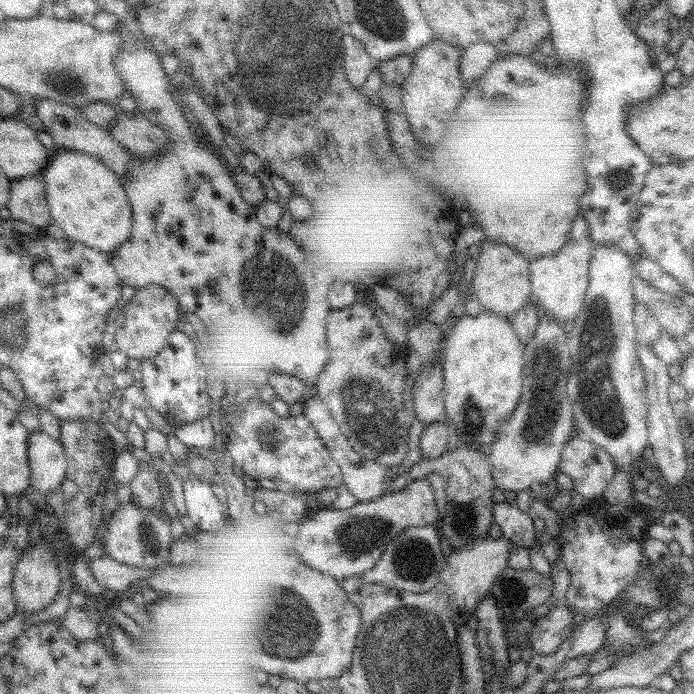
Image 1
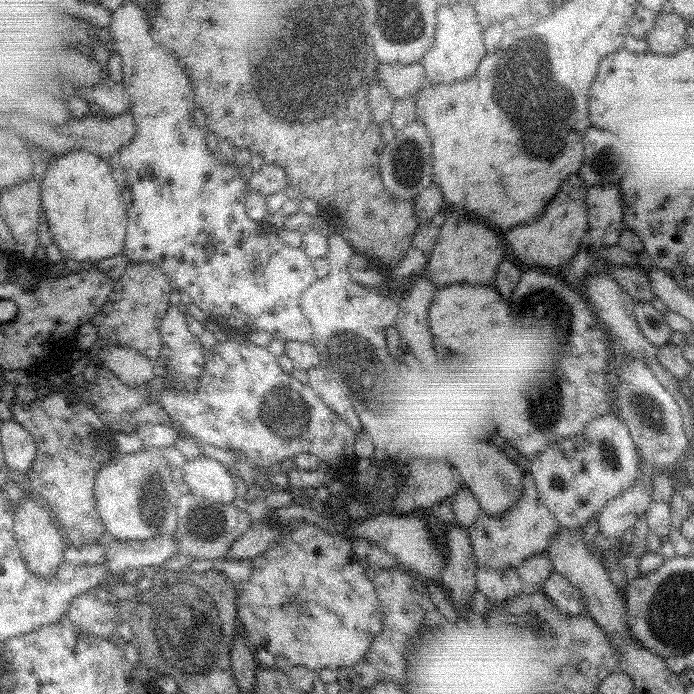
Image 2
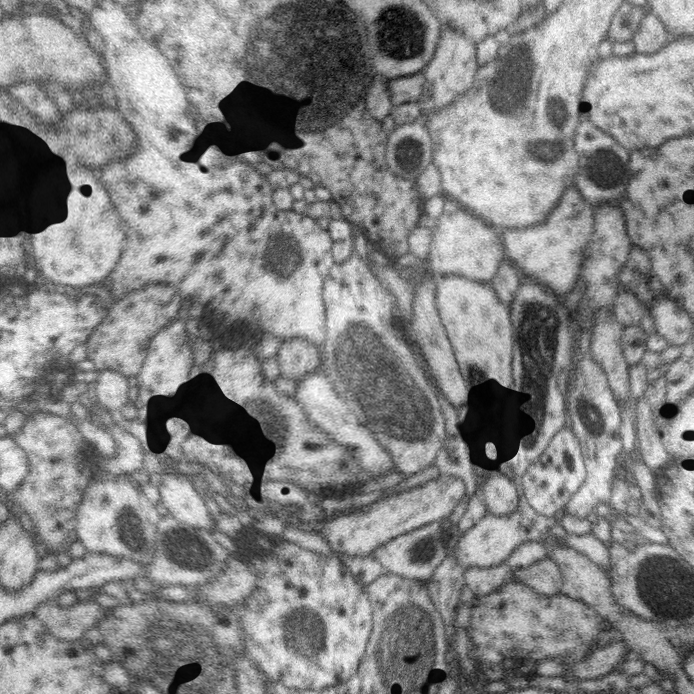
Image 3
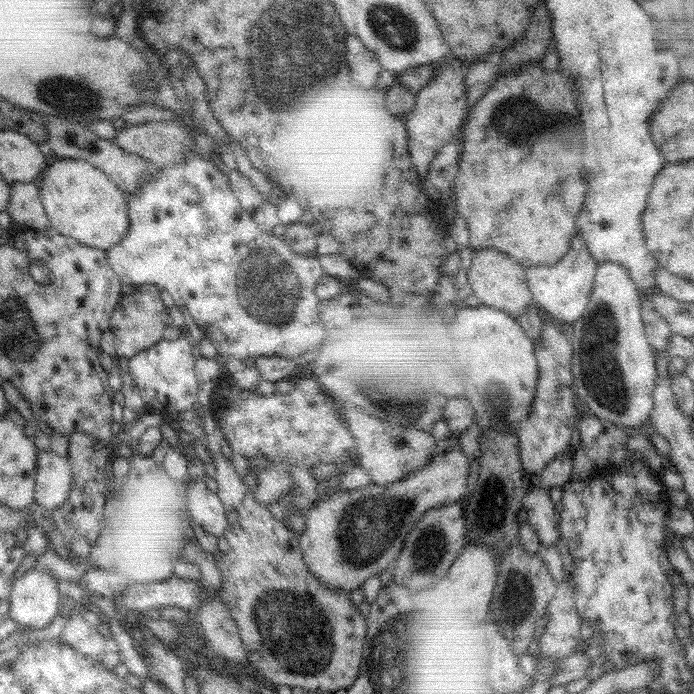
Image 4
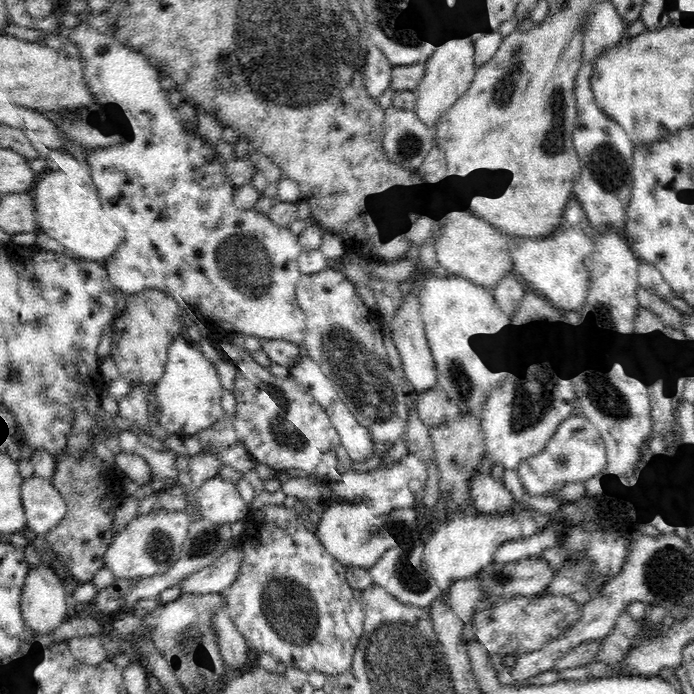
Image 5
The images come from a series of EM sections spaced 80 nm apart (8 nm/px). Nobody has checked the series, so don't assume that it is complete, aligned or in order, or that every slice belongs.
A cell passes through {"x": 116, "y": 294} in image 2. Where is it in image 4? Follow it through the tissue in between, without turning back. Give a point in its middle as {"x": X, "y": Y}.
{"x": 138, "y": 323}

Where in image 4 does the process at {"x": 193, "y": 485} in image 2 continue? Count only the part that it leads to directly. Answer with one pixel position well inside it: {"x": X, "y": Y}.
{"x": 207, "y": 509}

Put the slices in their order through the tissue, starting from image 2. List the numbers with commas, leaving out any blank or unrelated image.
2, 3, 5, 1, 4

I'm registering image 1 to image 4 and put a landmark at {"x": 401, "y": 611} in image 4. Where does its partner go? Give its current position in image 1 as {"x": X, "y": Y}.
{"x": 394, "y": 607}

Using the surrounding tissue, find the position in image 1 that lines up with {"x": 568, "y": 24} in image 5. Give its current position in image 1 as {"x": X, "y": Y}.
{"x": 586, "y": 60}

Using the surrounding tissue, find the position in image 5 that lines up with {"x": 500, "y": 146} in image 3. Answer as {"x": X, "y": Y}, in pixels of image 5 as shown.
{"x": 502, "y": 141}

